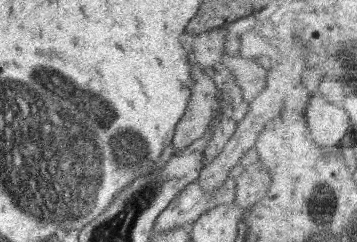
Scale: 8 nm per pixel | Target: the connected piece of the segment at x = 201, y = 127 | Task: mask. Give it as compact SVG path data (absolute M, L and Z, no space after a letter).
M191 55L191 96L189 106L182 119L175 127L173 146L175 153L182 153L196 140L208 132L213 119L214 104L218 99L219 89L214 80L194 61Z

